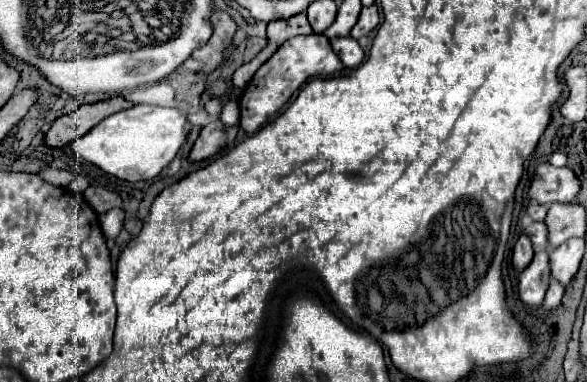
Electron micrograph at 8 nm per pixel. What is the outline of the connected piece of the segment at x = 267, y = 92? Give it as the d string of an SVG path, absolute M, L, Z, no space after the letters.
M311 33L311 35L297 35L285 41L265 65L259 67L251 83L245 87L241 99L239 99L239 109L241 109L241 129L245 133L255 133L259 131L269 119L273 119L283 105L291 99L291 95L311 77L331 77L339 75L345 69L337 53L333 51L329 39L321 33Z

